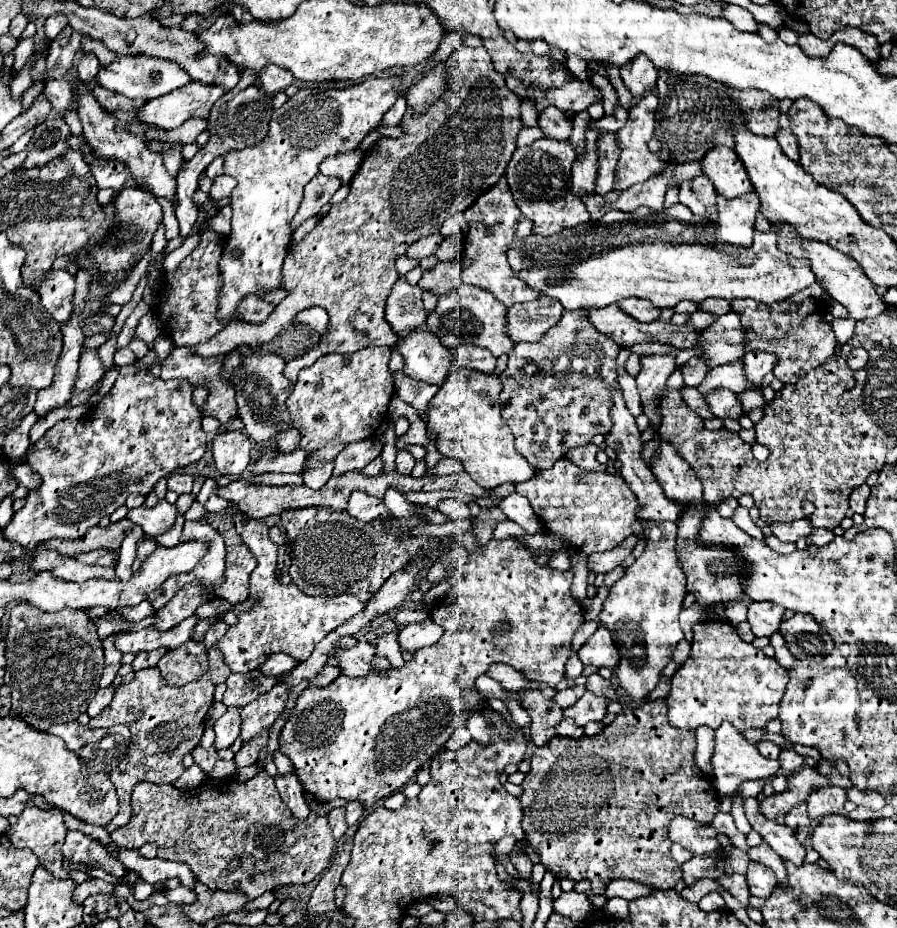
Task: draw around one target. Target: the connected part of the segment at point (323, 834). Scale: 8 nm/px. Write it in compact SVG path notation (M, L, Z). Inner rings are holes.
M258 773L246 783L238 779L206 779L198 785L198 789L192 791L180 791L172 785L140 783L132 791L130 821L124 827L112 831L110 837L116 845L128 849L140 849L144 843L156 843L160 859L188 863L194 875L198 875L198 879L210 891L236 891L252 901L264 891L272 891L282 885L310 883L328 869L338 843L332 839L327 815L310 813L308 821L296 821L288 807L280 801L280 793L268 773ZM232 857L238 857L240 865L230 873L226 871L226 863Z

